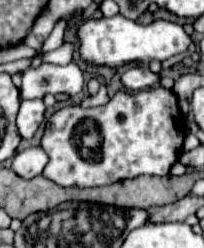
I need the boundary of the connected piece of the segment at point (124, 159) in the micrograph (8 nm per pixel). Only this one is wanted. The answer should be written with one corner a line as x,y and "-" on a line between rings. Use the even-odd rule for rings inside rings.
162,86
138,92
118,90
116,96
110,98
108,104
104,106
96,108
82,108
80,104
64,106
48,118
48,124
40,140
40,148
48,154
50,160
42,176
60,186
80,186
80,188
106,186
142,174
166,176
182,152
182,142
184,142
184,118
178,110
174,92

